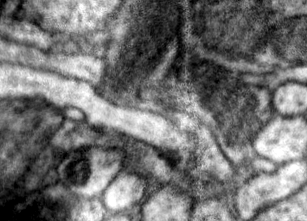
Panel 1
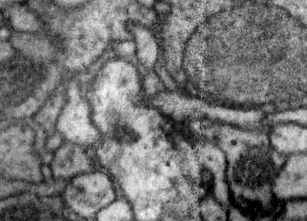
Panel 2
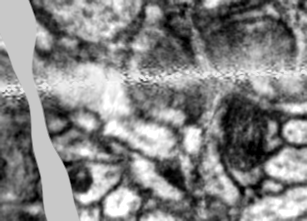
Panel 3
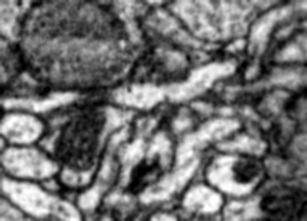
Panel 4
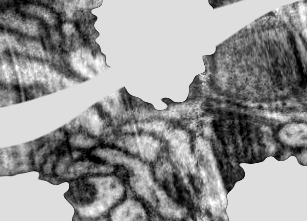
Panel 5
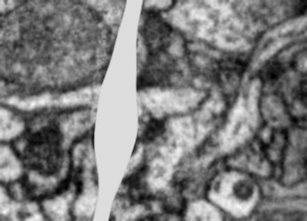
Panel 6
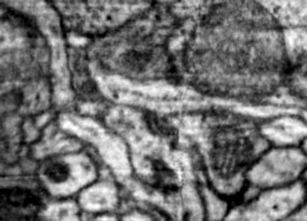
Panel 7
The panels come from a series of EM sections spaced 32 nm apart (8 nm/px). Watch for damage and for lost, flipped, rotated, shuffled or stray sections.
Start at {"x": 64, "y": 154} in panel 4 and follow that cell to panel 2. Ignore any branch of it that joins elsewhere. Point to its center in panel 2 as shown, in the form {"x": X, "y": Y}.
{"x": 252, "y": 164}

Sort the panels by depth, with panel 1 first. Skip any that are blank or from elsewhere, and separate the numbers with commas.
1, 3, 5, 4, 7, 6, 2

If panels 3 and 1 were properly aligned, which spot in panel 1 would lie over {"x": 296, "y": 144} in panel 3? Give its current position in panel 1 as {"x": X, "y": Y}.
{"x": 288, "y": 114}

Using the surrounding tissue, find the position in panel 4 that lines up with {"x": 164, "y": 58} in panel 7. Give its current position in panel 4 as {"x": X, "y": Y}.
{"x": 149, "y": 58}

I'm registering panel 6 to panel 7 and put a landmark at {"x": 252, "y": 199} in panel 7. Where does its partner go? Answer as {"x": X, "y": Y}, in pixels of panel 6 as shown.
{"x": 14, "y": 194}

